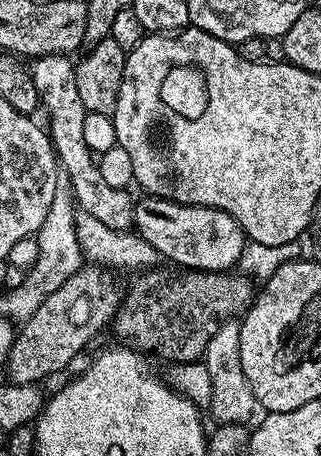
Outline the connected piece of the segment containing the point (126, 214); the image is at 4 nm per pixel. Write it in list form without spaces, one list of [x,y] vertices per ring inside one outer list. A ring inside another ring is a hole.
[[[61,53],[40,57],[33,62],[29,75],[36,83],[39,102],[50,112],[48,132],[54,142],[54,156],[57,157],[59,166],[68,169],[77,208],[100,219],[107,227],[129,230],[134,223],[135,198],[130,198],[126,189],[112,187],[100,175],[97,160],[92,156],[88,143],[84,143],[84,119],[87,111],[84,103],[80,103],[80,91],[76,88],[75,62]]]

